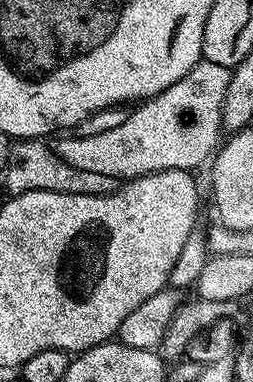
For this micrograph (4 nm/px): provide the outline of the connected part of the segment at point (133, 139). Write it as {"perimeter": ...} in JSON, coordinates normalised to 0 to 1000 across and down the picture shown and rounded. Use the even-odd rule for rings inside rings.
{"perimeter":[[[791,154],[731,207],[700,207],[684,228],[538,272],[506,293],[494,322],[403,353],[237,356],[237,369],[213,372],[213,395],[257,416],[257,427],[320,448],[372,448],[474,469],[569,463],[672,442],[771,448],[818,408],[814,421],[870,387],[866,348],[885,346],[877,280],[913,194],[909,178]]]}

